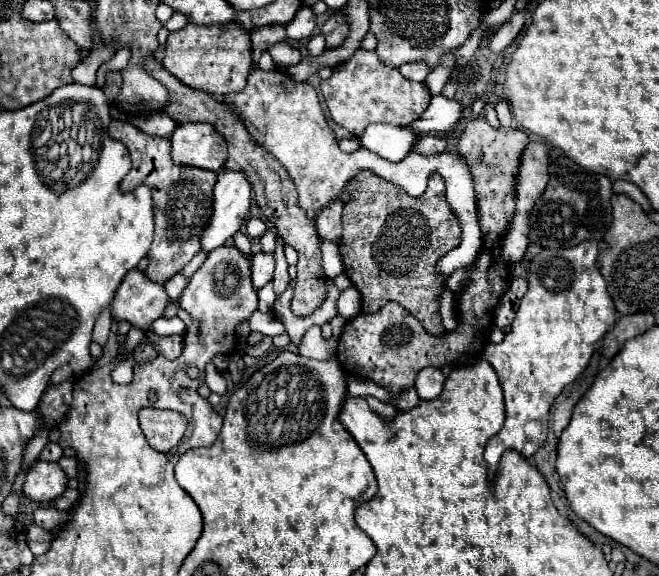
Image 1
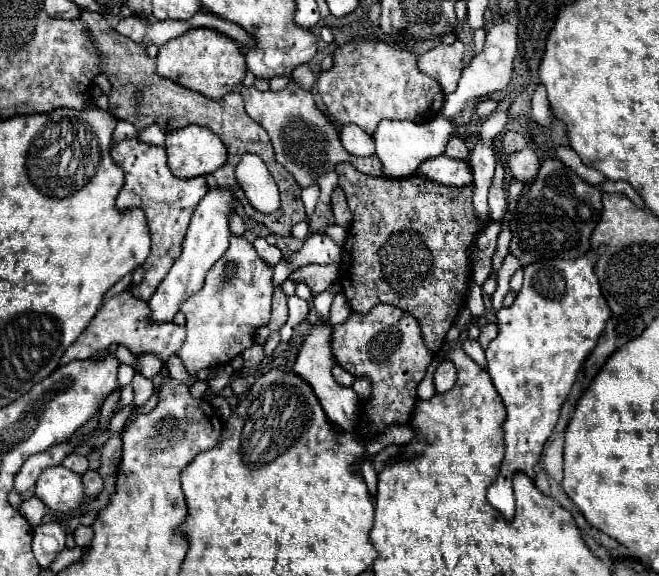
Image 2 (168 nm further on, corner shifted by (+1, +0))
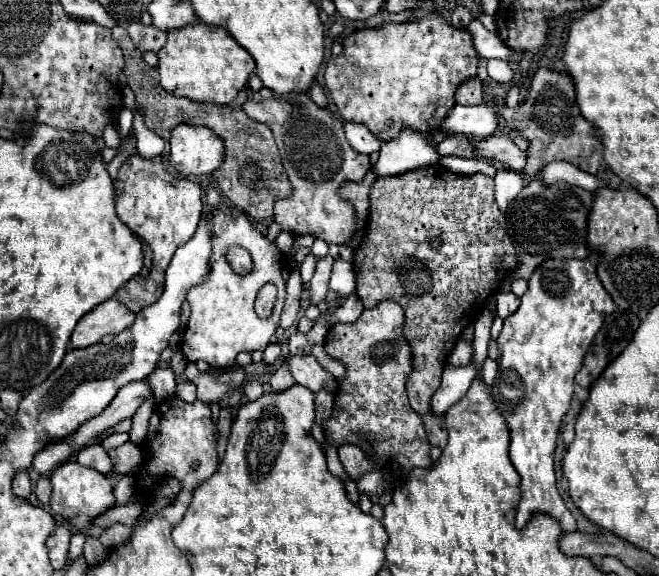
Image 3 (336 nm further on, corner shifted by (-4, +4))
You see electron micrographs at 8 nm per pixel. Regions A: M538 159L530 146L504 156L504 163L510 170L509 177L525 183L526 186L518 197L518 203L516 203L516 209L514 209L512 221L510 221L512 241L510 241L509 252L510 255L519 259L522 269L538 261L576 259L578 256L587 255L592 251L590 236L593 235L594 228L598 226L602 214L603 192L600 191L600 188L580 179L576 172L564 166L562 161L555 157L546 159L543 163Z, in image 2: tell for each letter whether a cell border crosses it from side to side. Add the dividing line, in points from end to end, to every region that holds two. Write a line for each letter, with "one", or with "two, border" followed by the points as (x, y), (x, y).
A: two, border (541, 163), (537, 173), (526, 187)

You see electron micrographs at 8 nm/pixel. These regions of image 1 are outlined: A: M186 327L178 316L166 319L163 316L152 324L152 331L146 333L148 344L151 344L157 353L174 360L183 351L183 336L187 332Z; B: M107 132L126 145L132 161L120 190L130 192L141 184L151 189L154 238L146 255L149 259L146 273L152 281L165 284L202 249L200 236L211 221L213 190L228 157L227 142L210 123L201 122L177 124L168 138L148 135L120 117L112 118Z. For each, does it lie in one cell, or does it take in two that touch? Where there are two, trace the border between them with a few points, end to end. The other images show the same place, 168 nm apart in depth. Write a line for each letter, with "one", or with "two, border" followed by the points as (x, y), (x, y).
A: two, border (152, 331), (156, 331), (159, 334), (177, 333), (182, 336)
B: two, border (170, 138), (170, 156), (176, 163), (207, 168), (217, 173)

